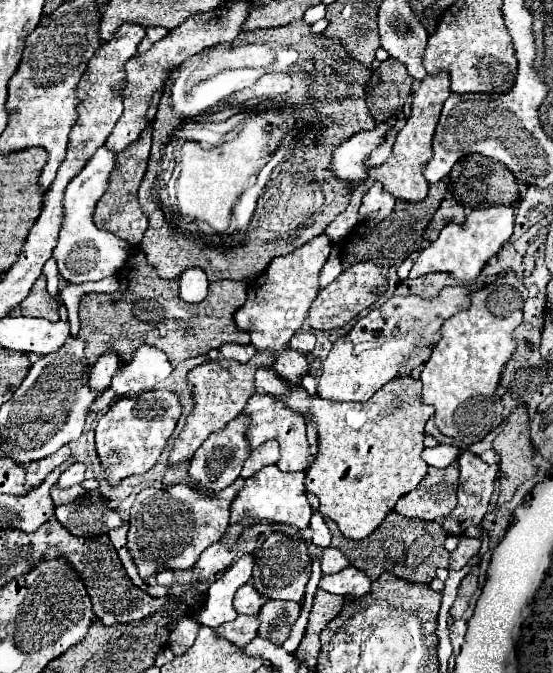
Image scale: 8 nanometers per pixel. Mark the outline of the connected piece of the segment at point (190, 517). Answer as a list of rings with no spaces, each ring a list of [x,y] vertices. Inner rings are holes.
[[[238,478],[232,486],[220,494],[202,496],[198,490],[186,484],[174,484],[168,488],[148,486],[136,494],[130,508],[130,530],[128,530],[128,550],[138,568],[138,574],[146,580],[162,570],[188,570],[194,566],[198,554],[210,544],[218,542],[226,532],[230,520],[230,504],[242,490],[244,478]]]

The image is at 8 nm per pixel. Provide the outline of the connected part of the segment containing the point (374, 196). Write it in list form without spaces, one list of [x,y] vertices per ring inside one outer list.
[[[374,184],[374,186],[368,190],[366,198],[362,200],[360,220],[368,222],[368,226],[374,226],[374,224],[382,222],[382,220],[390,214],[392,208],[394,208],[394,198],[392,198],[390,194],[386,194],[386,192],[382,190],[382,186]]]

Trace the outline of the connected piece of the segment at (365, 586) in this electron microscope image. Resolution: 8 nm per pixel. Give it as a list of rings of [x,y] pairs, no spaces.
[[[346,566],[338,574],[324,574],[318,586],[330,594],[364,596],[370,590],[370,578],[366,578],[366,574],[362,574],[358,568]]]

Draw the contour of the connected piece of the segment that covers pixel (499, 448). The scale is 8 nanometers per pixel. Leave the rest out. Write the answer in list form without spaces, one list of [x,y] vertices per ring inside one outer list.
[[[518,406],[510,412],[510,416],[504,420],[498,436],[494,438],[494,450],[500,456],[500,496],[498,496],[498,506],[504,506],[516,492],[516,488],[530,480],[536,474],[536,466],[532,464],[534,448],[530,444],[530,428],[528,428],[528,412],[526,406]]]

